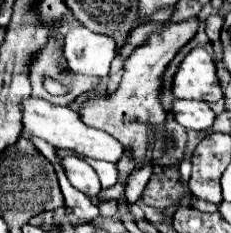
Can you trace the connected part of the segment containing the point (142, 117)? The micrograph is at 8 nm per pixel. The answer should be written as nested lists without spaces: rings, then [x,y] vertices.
[[[191,17],[179,23],[167,23],[161,29],[153,31],[143,45],[139,45],[129,59],[125,61],[125,73],[121,87],[111,97],[93,97],[81,109],[81,121],[95,129],[105,129],[111,137],[121,141],[123,147],[131,147],[135,161],[141,161],[147,145],[149,145],[149,131],[165,133],[165,109],[161,105],[161,87],[163,87],[163,73],[179,53],[183,45],[187,45],[199,29],[199,19]]]

